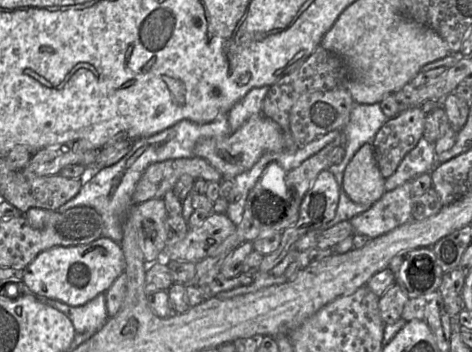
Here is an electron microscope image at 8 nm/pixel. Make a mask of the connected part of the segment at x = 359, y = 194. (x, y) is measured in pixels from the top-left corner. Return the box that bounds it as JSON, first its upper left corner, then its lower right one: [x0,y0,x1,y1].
[343,143,385,205]

